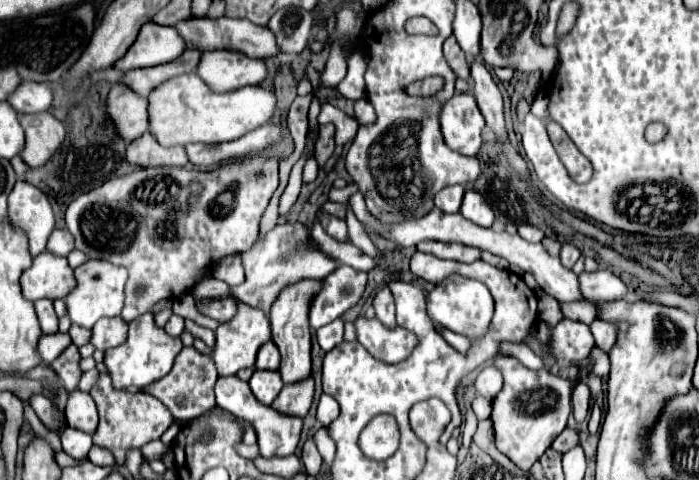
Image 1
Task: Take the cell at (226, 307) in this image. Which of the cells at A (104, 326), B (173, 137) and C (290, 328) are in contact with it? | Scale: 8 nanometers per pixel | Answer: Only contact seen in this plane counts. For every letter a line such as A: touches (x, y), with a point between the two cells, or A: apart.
A: apart
B: apart
C: apart

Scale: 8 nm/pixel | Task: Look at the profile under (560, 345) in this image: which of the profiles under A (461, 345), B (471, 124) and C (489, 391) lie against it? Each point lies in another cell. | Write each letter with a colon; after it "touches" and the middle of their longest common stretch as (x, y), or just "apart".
A: apart
B: apart
C: apart

